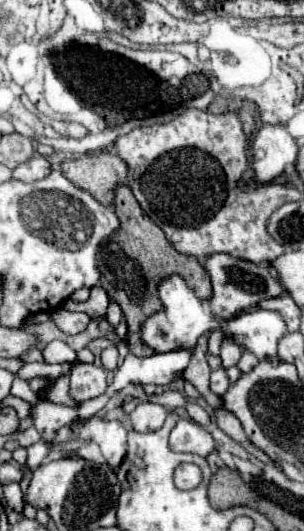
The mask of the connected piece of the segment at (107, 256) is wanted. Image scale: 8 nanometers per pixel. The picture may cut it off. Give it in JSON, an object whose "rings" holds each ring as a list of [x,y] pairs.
{"rings":[[[118,185],[114,191],[114,209],[116,217],[120,221],[120,229],[108,237],[108,243],[102,245],[98,251],[98,267],[100,267],[100,285],[108,291],[108,295],[118,301],[122,307],[126,321],[128,321],[128,333],[130,333],[130,351],[134,355],[146,357],[152,355],[154,351],[142,345],[140,341],[140,325],[146,317],[158,313],[162,309],[162,303],[158,301],[158,281],[166,275],[178,273],[186,279],[186,283],[198,293],[200,299],[210,297],[210,277],[200,265],[200,261],[192,255],[182,255],[178,253],[164,237],[162,229],[146,217],[146,213],[140,209],[138,201],[134,199],[132,191],[126,185]]]}

